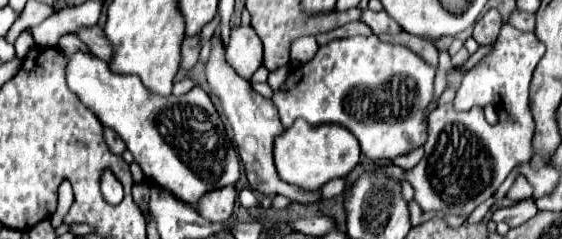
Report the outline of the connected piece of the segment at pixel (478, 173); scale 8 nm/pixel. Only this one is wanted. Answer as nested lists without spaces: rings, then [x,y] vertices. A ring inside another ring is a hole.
[[[504,24],[492,52],[462,78],[454,106],[440,104],[430,112],[426,154],[420,164],[408,171],[394,164],[384,166],[382,170],[390,177],[408,180],[414,188],[414,200],[422,210],[468,216],[478,204],[488,200],[500,188],[514,166],[528,164],[534,158],[534,120],[528,92],[534,68],[542,56],[544,46],[534,34],[524,34],[510,24]],[[486,104],[492,104],[499,112],[499,122],[494,126],[486,122],[482,108],[472,108]],[[454,108],[468,112],[456,112]]]

